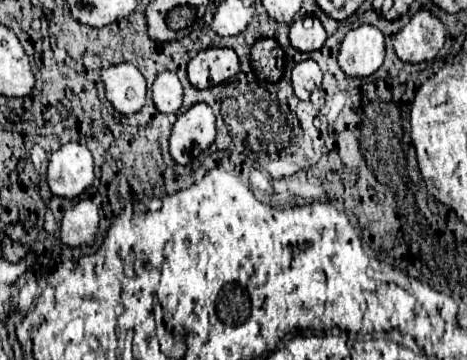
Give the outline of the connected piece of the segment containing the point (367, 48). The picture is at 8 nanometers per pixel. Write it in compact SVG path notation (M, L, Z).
M373 25L351 29L339 49L339 65L349 77L373 75L385 57L385 37Z

